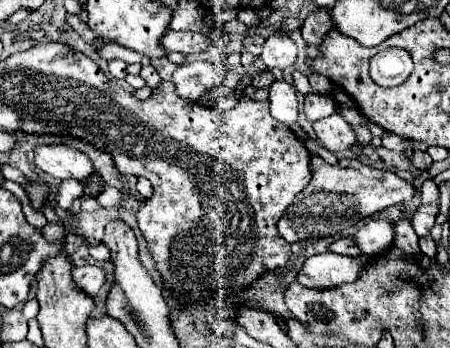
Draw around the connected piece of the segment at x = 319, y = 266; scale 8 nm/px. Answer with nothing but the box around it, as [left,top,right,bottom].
[297,251,369,289]

